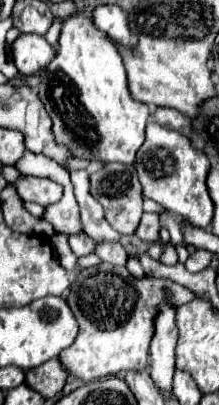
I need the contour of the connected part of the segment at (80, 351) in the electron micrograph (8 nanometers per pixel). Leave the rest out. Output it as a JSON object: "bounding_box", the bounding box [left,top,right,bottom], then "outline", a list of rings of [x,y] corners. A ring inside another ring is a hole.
{"bounding_box":[59,264,193,380],"outline":[[[99,264],[99,266],[93,266],[93,268],[85,268],[77,274],[75,282],[71,284],[71,292],[67,296],[67,304],[79,324],[79,334],[75,338],[75,342],[65,348],[61,354],[59,354],[59,360],[63,364],[63,368],[73,376],[73,378],[79,378],[79,380],[97,380],[97,378],[109,378],[109,376],[115,376],[119,374],[121,370],[141,370],[145,368],[149,362],[149,340],[151,340],[151,334],[153,334],[153,316],[155,316],[155,310],[157,306],[161,304],[161,300],[165,298],[165,288],[171,290],[171,296],[169,296],[169,302],[173,306],[179,306],[179,304],[185,304],[189,300],[193,300],[193,292],[187,290],[185,286],[179,286],[175,282],[169,282],[169,280],[163,280],[163,278],[143,278],[143,280],[137,280],[133,278],[125,268],[117,268],[117,266],[111,266],[111,264]]]}

